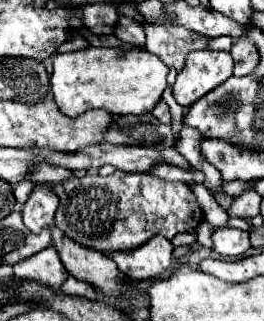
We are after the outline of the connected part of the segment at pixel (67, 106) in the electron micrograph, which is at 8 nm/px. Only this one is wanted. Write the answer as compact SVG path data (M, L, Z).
M89 46L85 50L77 50L77 52L69 52L69 54L55 54L55 58L53 58L53 74L51 74L51 90L53 90L53 96L55 96L55 102L57 102L59 110L63 114L67 114L67 116L79 116L81 112L87 112L91 108L101 108L101 110L107 110L109 114L137 114L139 116L139 114L151 112L155 108L155 104L161 100L161 94L163 94L163 90L167 86L167 82L165 82L167 72L169 72L169 68L163 64L163 60L157 58L157 56L153 56L145 48L119 50L119 48L93 48L93 46Z

